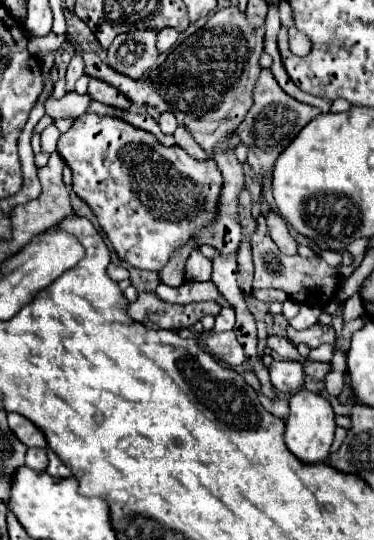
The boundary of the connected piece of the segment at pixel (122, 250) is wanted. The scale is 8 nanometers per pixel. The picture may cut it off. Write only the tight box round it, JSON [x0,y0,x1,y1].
[57,116,223,268]

